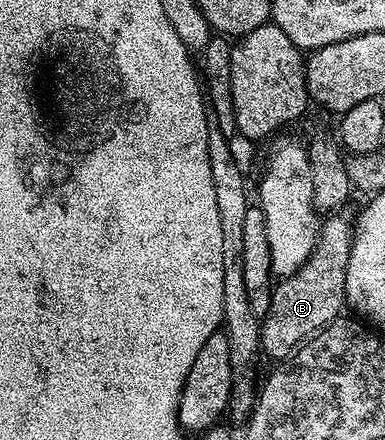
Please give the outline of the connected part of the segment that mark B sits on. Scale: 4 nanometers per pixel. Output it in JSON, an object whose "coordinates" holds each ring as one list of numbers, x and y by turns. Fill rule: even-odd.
{"coordinates":[[342,207,330,212,329,217,320,222,317,242,311,255,295,271,295,275,286,277,276,282,271,299,271,307,261,322,261,353,264,356,274,357,274,362,280,363,289,360,297,352,299,346,314,337,320,329,326,329,333,321,342,316,341,308,346,308,345,284,347,283,347,259,351,255,353,242,353,227,355,224,354,210]]}

